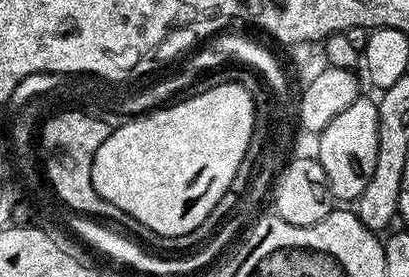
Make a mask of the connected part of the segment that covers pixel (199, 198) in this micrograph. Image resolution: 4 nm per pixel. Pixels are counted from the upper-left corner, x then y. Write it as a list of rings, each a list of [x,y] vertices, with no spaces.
[[[234,83],[216,86],[185,101],[185,116],[183,107],[178,102],[171,102],[127,121],[128,124],[112,130],[93,162],[91,181],[97,194],[105,198],[105,202],[121,206],[121,210],[137,218],[137,222],[145,222],[156,236],[184,236],[197,230],[197,226],[224,203],[245,163],[253,123],[249,90]]]

